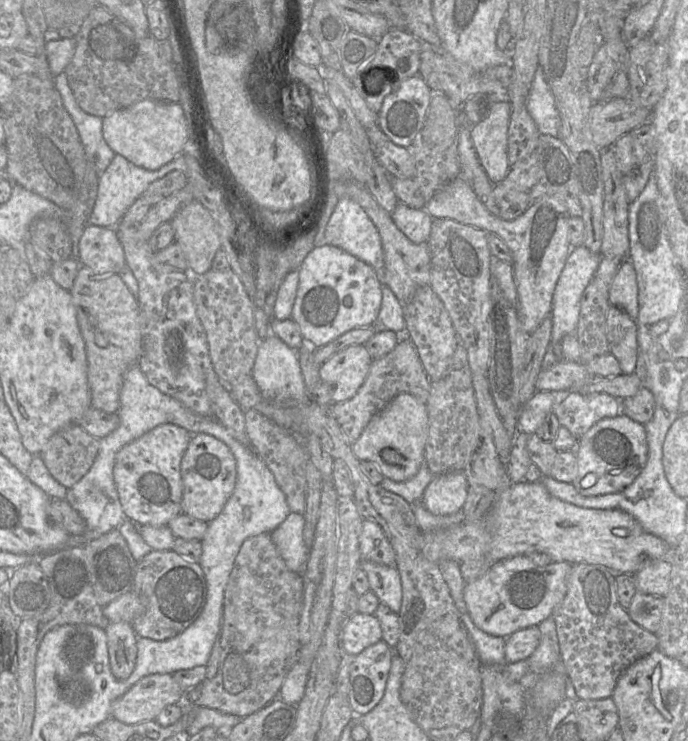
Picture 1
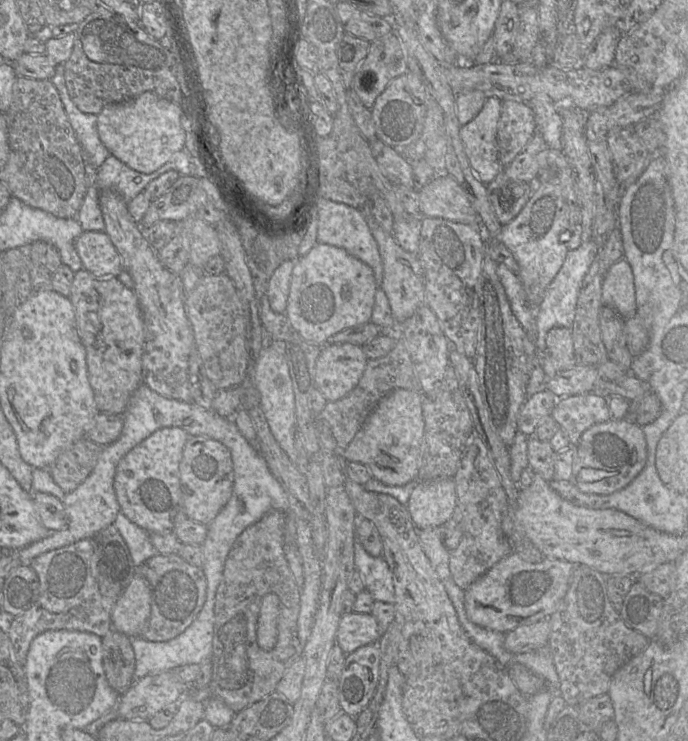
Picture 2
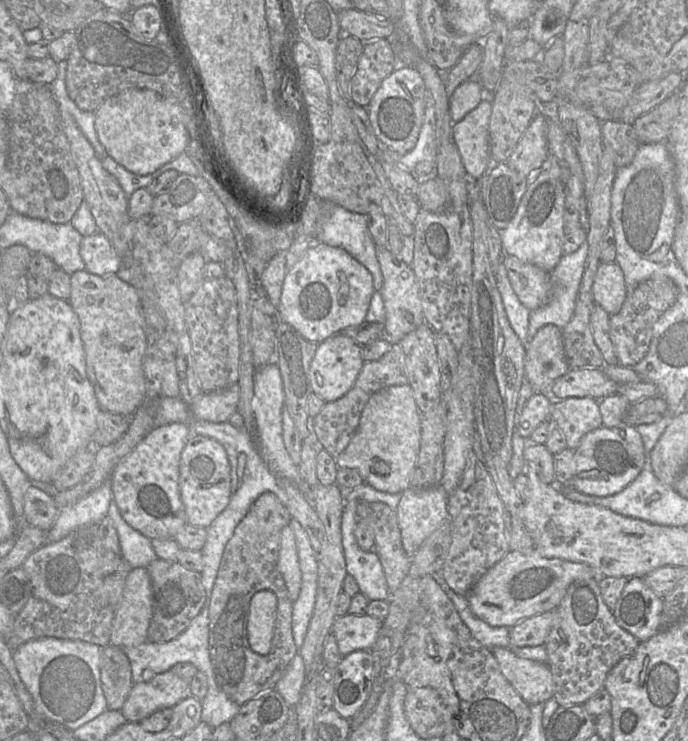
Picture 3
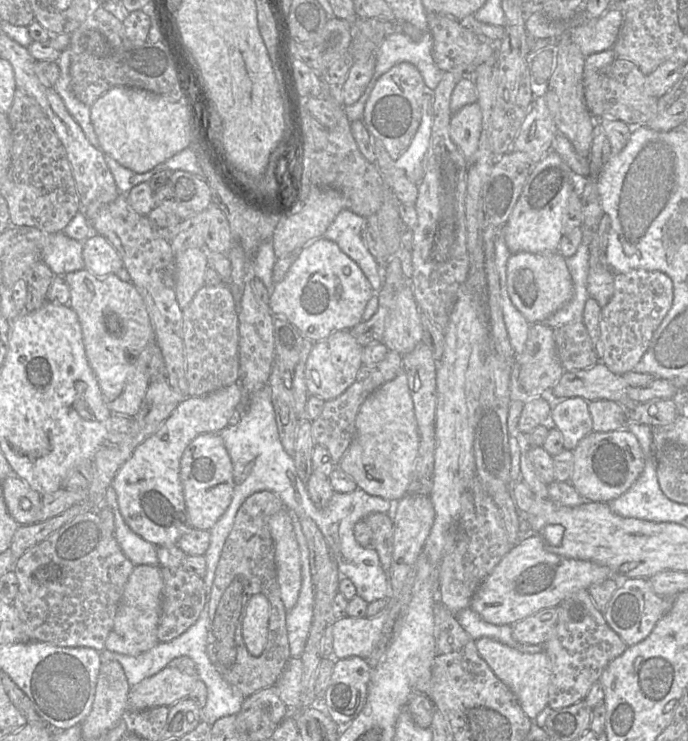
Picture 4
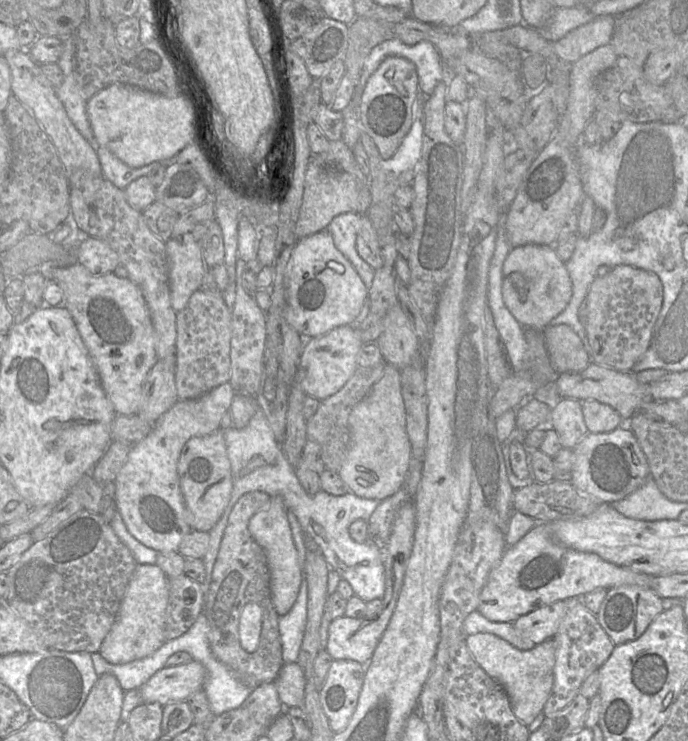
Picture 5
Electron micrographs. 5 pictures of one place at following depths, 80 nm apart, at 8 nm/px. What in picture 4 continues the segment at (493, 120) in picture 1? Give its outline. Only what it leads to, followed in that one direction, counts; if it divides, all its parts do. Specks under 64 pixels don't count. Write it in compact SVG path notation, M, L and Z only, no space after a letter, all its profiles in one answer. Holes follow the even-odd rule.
M477 103L466 105L452 114L449 134L468 164L477 151L481 131L482 112Z

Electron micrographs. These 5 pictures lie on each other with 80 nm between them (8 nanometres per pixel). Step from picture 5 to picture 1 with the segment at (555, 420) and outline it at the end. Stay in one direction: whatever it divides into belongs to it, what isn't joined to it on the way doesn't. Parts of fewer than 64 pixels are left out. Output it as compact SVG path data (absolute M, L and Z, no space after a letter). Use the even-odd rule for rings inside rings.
M570 391L560 396L552 412L560 425L567 428L577 440L600 420L621 413L618 399L614 396L580 391Z

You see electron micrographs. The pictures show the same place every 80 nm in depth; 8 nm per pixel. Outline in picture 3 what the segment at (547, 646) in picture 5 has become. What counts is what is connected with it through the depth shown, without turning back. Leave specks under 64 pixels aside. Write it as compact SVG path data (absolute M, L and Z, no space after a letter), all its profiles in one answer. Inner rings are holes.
M509 648L491 649L500 670L528 705L553 697L554 682L548 664L518 657Z

